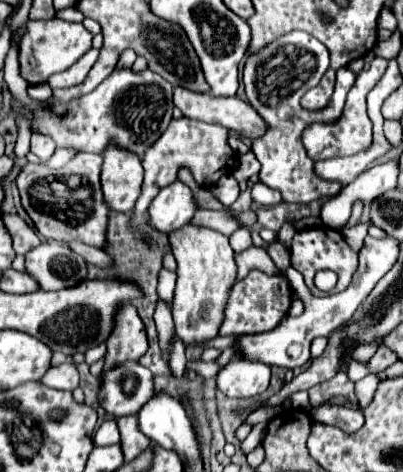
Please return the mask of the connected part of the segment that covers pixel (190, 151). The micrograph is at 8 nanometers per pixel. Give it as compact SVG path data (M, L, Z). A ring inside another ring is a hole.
M183 116L179 120L171 120L169 128L159 138L159 142L155 142L153 148L149 148L147 154L143 156L145 180L143 180L143 192L135 204L135 210L133 210L133 216L129 222L131 228L139 228L139 226L149 222L149 212L147 212L149 204L153 202L153 198L157 196L157 190L161 190L161 186L167 186L167 182L173 182L173 178L177 178L181 164L189 166L195 182L199 186L205 186L205 188L209 188L221 176L225 176L229 170L233 170L235 152L227 144L227 132L229 130L225 130L223 126L205 124L199 120L191 120L187 116Z

